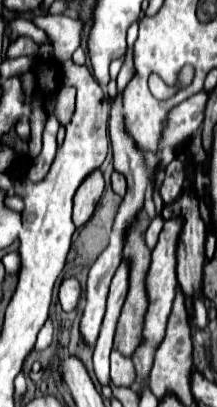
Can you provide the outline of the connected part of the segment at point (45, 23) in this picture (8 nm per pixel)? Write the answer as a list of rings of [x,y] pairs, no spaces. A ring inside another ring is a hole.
[[[36,16],[32,22],[50,36],[54,46],[54,58],[62,62],[72,58],[74,50],[82,42],[82,30],[84,30],[82,18],[72,20],[68,16]]]

